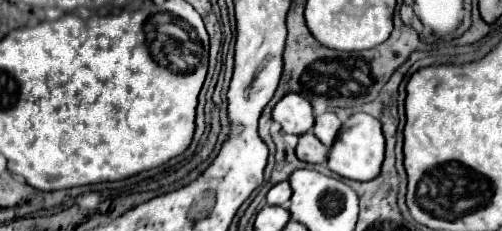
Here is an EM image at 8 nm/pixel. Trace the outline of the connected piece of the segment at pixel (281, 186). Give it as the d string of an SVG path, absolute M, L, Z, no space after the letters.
M281 181L281 183L277 183L275 187L269 189L267 205L287 205L289 197L291 197L291 187L289 187L287 181Z

